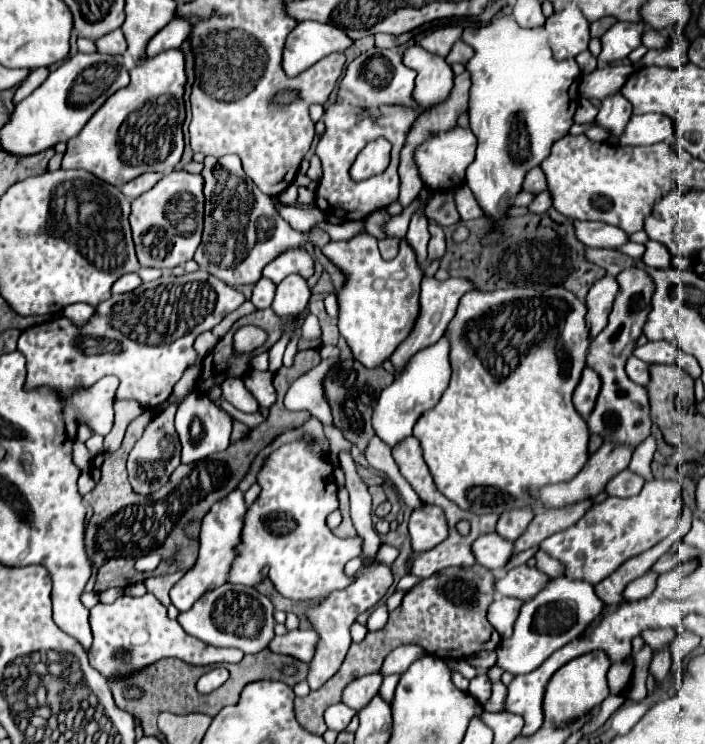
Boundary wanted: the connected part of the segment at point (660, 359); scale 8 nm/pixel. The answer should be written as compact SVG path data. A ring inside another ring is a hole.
M667 340L647 342L645 346L635 348L635 356L647 364L675 364L679 348Z

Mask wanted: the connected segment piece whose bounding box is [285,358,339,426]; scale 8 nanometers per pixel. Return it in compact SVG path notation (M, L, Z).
M323 358L319 362L319 366L315 366L307 374L303 374L295 384L291 384L291 388L285 396L287 410L291 410L291 412L307 410L321 424L333 426L331 406L329 406L327 394L325 394L325 378L337 362L339 362L339 358Z

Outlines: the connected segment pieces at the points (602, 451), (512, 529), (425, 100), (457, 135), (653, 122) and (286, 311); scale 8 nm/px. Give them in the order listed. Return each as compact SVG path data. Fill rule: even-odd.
M605 442L597 452L593 452L587 460L587 464L583 466L583 470L571 480L571 482L565 482L565 484L551 484L551 486L545 486L539 490L539 498L543 502L543 508L559 508L559 506L565 506L565 504L573 504L573 502L579 502L583 498L593 498L597 496L599 492L605 490L607 482L617 476L621 470L625 470L631 462L631 456L633 456L633 446L619 446L619 444L613 444L613 442Z
M521 508L521 510L511 510L501 514L499 522L497 522L497 534L507 538L509 542L515 542L529 526L529 522L533 520L533 512L529 508Z
M411 46L403 54L403 62L417 72L413 98L421 110L427 110L427 106L437 106L443 98L447 98L455 74L445 58L431 54L421 46Z
M461 126L449 130L447 134L441 134L423 142L415 152L415 162L419 166L419 174L425 186L433 192L461 186L465 182L465 170L475 158L475 148L477 148L477 138L469 128L461 128Z
M639 114L633 116L619 138L621 146L645 146L671 140L675 126L665 114Z
M291 274L287 276L279 286L277 286L277 294L273 300L273 310L277 316L297 316L309 302L311 298L311 290L305 282L305 278L299 278L299 274Z

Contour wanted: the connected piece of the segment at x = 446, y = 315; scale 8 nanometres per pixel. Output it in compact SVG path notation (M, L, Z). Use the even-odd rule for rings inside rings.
M423 276L420 286L420 313L417 322L415 322L415 328L413 332L409 334L409 338L395 350L395 354L391 356L391 362L395 364L395 370L401 370L407 360L419 352L421 348L425 346L431 346L435 344L447 330L451 318L455 316L455 310L457 310L457 304L459 304L459 298L465 294L465 292L471 292L475 290L475 284L471 284L467 278L449 278L449 280L437 281L435 277Z

